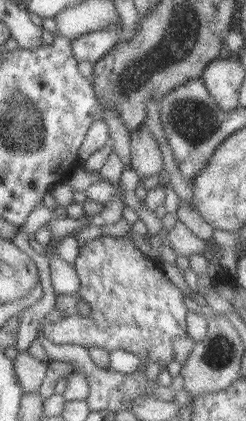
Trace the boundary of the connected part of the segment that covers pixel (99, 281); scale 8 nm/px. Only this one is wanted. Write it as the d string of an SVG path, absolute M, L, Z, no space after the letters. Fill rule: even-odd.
M102 234L80 246L73 264L80 278L80 289L73 295L56 296L55 307L63 310L65 314L57 322L49 321L44 324L42 336L56 345L76 344L86 349L103 348L109 352L123 349L136 354L141 363L143 360L149 363L159 362L161 369L174 360L174 338L188 336L186 325L188 309L183 301L184 292L167 278L161 263L144 257L131 239ZM81 299L86 300L91 306L88 317L77 311L77 302Z

